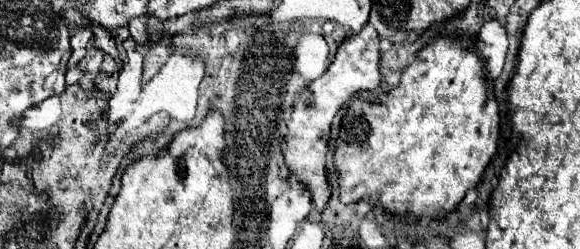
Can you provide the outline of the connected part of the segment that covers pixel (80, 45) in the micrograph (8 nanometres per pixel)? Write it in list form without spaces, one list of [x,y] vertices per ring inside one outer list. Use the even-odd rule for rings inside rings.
[[[87,24],[87,26],[81,26],[73,38],[71,38],[71,48],[73,48],[73,56],[69,60],[69,66],[77,64],[83,60],[83,56],[87,54],[87,42],[93,38],[93,26]]]

